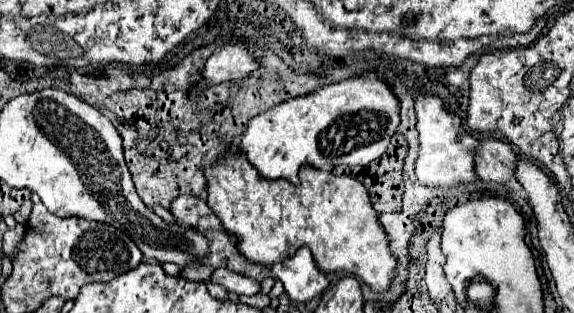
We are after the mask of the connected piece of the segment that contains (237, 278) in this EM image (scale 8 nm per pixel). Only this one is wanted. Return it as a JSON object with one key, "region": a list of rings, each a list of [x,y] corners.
{"region":[[[220,268],[220,286],[224,286],[230,292],[246,294],[246,296],[260,292],[260,284],[256,280],[246,278],[242,274],[236,274],[236,272],[230,272],[228,268]]]}

